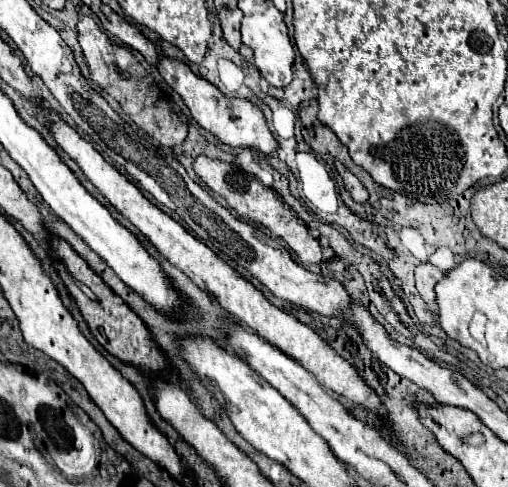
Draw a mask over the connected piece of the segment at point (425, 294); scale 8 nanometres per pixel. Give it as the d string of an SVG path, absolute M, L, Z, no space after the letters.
M421 263L417 269L415 269L415 279L417 279L417 291L421 295L421 299L427 303L427 305L433 305L435 303L435 283L443 277L443 273L431 265L431 263Z

